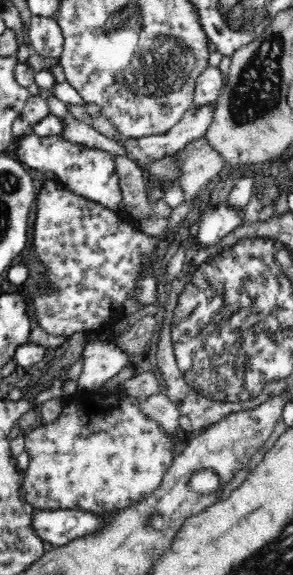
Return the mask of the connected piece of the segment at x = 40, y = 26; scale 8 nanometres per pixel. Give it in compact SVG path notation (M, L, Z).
M32 16L29 29L31 52L48 60L59 60L63 51L63 33L53 18Z

